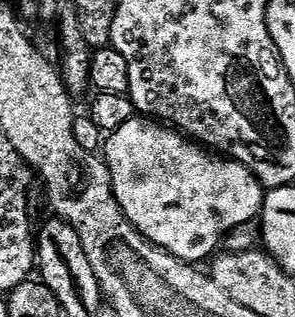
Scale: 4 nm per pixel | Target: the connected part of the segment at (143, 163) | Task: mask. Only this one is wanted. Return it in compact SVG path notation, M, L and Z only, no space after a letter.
M139 115L125 123L125 127L116 133L110 134L105 141L105 160L111 172L111 190L115 193L115 202L119 204L120 211L127 216L127 222L145 240L151 241L159 249L166 249L178 261L188 263L206 262L220 248L223 238L231 229L255 221L260 216L265 200L263 186L238 161L220 159L210 152L207 154L202 151L207 152L174 128L164 127Z

